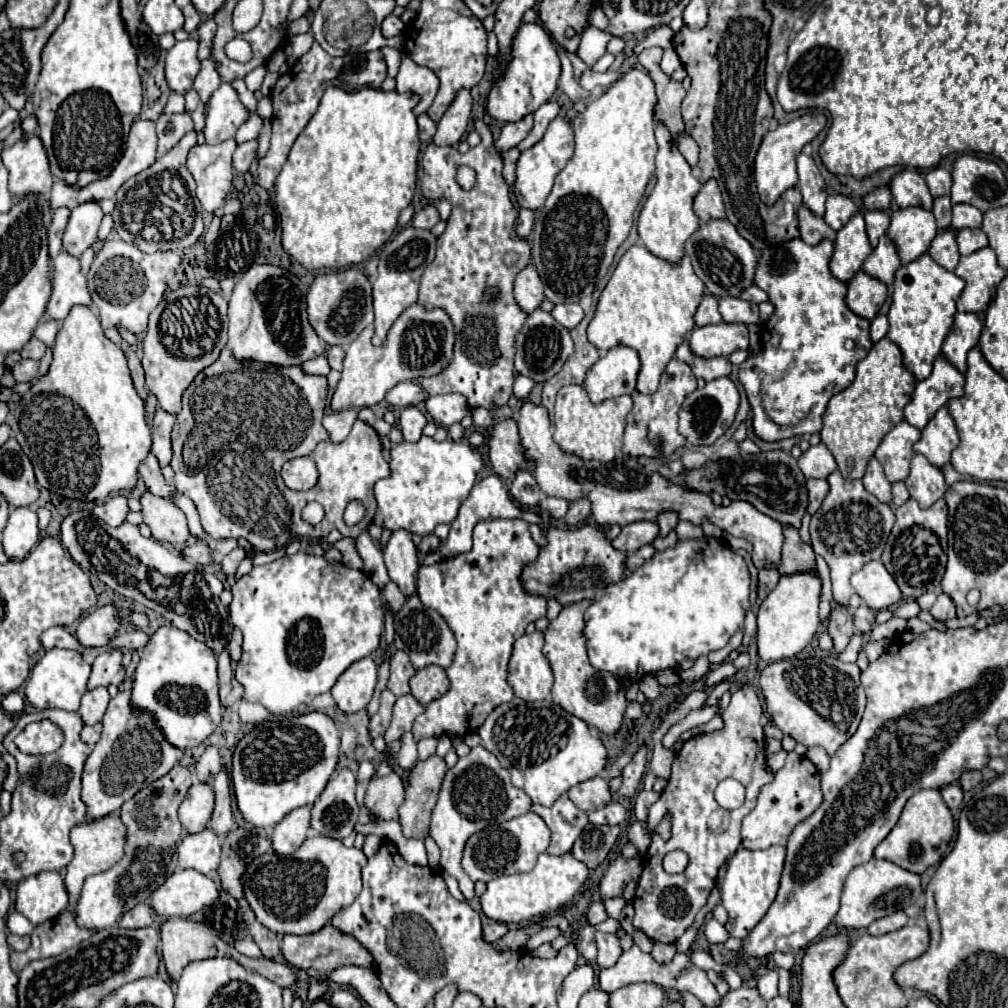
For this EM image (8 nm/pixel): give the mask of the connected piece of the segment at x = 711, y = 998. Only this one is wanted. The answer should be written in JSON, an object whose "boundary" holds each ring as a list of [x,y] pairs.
{"boundary":[[[632,945],[632,949],[624,951],[622,957],[618,959],[618,963],[614,967],[608,967],[608,969],[602,969],[600,971],[600,989],[604,989],[606,993],[612,993],[624,985],[630,985],[630,983],[640,983],[640,981],[648,981],[648,983],[656,983],[664,989],[678,989],[678,991],[690,991],[694,993],[704,1005],[718,1005],[720,1003],[720,995],[718,991],[714,989],[714,985],[708,981],[706,973],[696,969],[692,965],[692,961],[686,957],[686,953],[676,953],[676,957],[668,963],[658,963],[652,959],[650,953],[644,953],[640,951],[638,945]]]}

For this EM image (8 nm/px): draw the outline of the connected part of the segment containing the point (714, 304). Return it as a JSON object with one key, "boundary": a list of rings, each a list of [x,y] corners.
{"boundary":[[[704,293],[702,295],[702,301],[694,313],[694,321],[698,327],[702,325],[710,325],[710,323],[720,323],[722,321],[722,315],[718,311],[718,299],[710,293]]]}

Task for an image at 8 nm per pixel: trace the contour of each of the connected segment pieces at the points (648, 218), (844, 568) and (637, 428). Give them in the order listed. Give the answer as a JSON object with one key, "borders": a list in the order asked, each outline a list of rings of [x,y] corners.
{"borders":[[[[656,123],[656,141],[658,141],[656,185],[640,211],[638,235],[650,253],[654,253],[660,259],[676,263],[684,255],[684,241],[700,225],[700,219],[692,211],[692,199],[700,189],[700,181],[692,175],[692,169],[680,155],[670,131],[660,123]]],[[[838,469],[830,473],[826,481],[830,485],[828,495],[810,521],[812,549],[828,563],[834,601],[838,605],[848,605],[848,599],[854,593],[850,585],[850,575],[858,571],[866,561],[880,559],[890,529],[894,525],[894,511],[888,503],[880,503],[872,493],[868,493],[862,481],[846,481],[838,473]]],[[[672,359],[660,379],[660,385],[654,393],[632,393],[634,407],[628,413],[628,423],[624,431],[624,455],[630,457],[670,457],[676,449],[686,445],[686,439],[678,433],[678,409],[682,407],[682,401],[688,393],[696,389],[696,377],[684,361]]]]}

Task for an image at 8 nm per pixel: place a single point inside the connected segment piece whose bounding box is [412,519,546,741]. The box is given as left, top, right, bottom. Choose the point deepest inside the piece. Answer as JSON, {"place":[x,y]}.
{"place":[478,593]}

